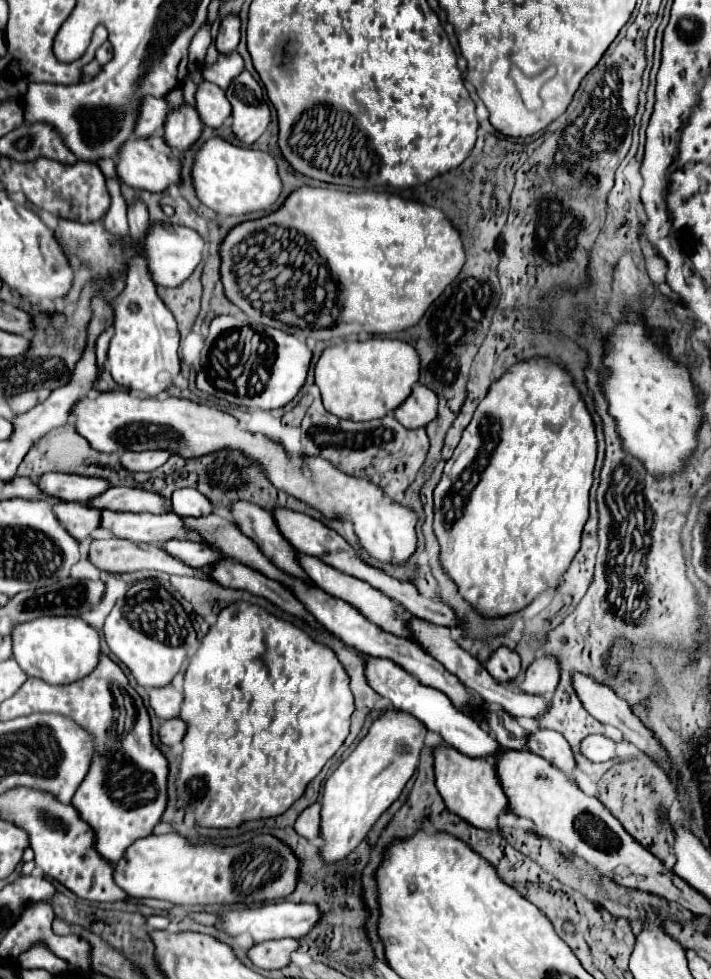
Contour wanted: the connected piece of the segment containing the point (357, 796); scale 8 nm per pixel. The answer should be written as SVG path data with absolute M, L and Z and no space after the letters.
M385 712L369 734L357 744L347 760L329 776L323 786L321 808L321 858L325 864L337 864L345 860L367 836L375 820L399 798L407 780L413 776L419 764L419 752L423 748L427 728L407 712Z

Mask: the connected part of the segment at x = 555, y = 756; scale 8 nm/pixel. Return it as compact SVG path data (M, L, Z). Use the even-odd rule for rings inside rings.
M553 730L533 732L533 738L529 738L529 752L539 754L541 758L549 760L565 776L575 780L577 762L575 762L575 756L573 756L569 742L561 734L553 732Z

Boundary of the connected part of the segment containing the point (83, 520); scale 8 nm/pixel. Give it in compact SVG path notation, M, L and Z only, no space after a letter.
M63 502L61 506L55 506L53 512L77 540L87 540L91 532L101 526L101 510L91 510L81 502Z

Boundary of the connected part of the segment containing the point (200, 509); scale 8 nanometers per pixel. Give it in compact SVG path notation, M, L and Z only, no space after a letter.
M193 488L175 490L171 496L171 502L173 502L173 510L181 516L201 518L201 516L209 516L213 512L213 504L209 502L209 498L205 498L201 492L197 492Z

